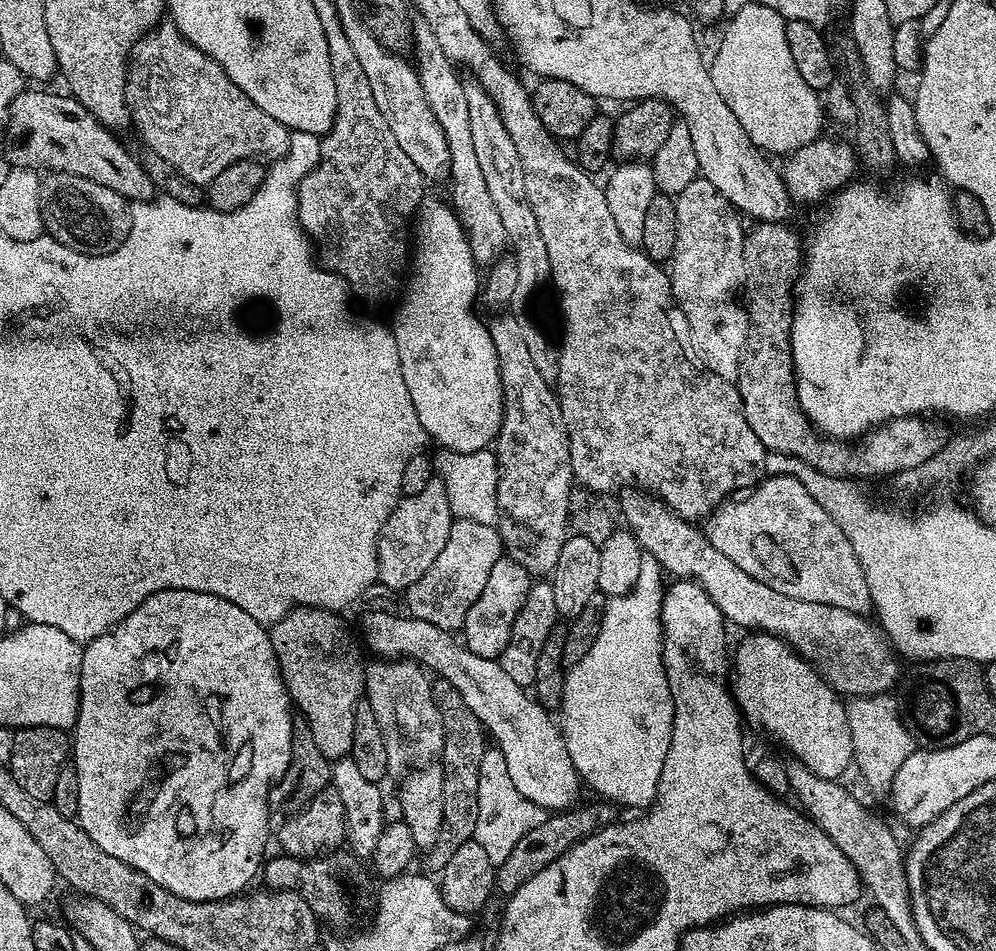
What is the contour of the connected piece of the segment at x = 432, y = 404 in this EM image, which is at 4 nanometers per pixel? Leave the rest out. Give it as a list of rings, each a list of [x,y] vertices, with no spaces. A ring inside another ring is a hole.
[[[432,194],[425,195],[414,213],[414,239],[410,244],[410,271],[406,276],[406,287],[403,289],[404,301],[396,312],[396,317],[390,321],[392,337],[398,346],[398,362],[402,362],[402,379],[406,381],[406,390],[410,390],[410,402],[414,402],[414,414],[418,414],[418,422],[422,422],[424,433],[429,441],[440,448],[454,450],[455,452],[473,452],[489,447],[495,441],[502,426],[502,382],[499,378],[498,354],[495,353],[494,342],[488,333],[488,325],[483,319],[481,321],[472,313],[472,303],[477,302],[478,293],[482,288],[482,276],[478,273],[478,265],[472,257],[468,234],[456,217],[456,211],[452,209],[447,199],[435,200]]]

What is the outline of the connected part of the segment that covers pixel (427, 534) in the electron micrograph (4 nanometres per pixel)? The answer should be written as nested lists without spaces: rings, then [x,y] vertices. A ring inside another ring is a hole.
[[[438,478],[427,482],[418,494],[401,495],[378,534],[376,553],[379,583],[400,590],[414,586],[414,582],[418,582],[418,578],[430,570],[442,546],[446,546],[453,519],[450,498],[446,498],[446,486]]]

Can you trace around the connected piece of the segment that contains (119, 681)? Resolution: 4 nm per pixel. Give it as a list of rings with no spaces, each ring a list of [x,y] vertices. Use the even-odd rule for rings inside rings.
[[[158,590],[150,594],[150,598],[126,614],[122,622],[82,648],[80,709],[70,736],[70,756],[78,774],[75,819],[80,829],[103,852],[118,858],[118,862],[126,862],[126,866],[146,874],[146,878],[184,900],[227,900],[243,893],[255,876],[257,879],[266,860],[268,800],[270,804],[274,785],[286,774],[286,766],[290,766],[293,711],[294,705],[288,698],[272,638],[265,625],[254,622],[254,618],[250,618],[246,610],[238,610],[234,602],[226,602],[226,598],[214,594],[202,594],[198,590]]]

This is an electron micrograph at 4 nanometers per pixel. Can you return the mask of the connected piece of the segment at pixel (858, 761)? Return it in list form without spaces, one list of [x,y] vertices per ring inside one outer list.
[[[857,696],[847,701],[850,738],[852,739],[852,759],[855,771],[864,775],[864,780],[872,788],[891,789],[894,774],[902,770],[902,762],[910,758],[914,750],[912,735],[904,725],[903,715],[883,696]]]

